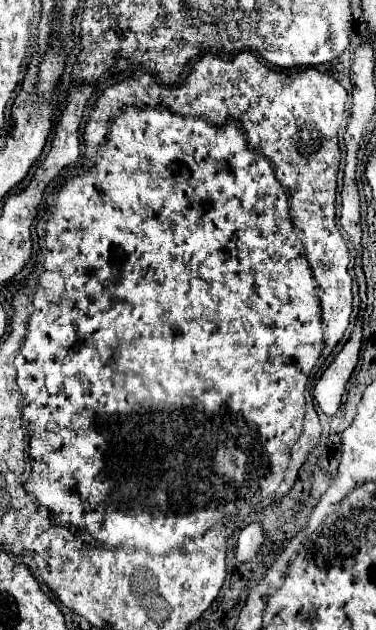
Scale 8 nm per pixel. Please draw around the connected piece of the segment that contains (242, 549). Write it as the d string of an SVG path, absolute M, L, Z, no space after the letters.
M251 523L245 529L241 529L241 533L237 537L237 551L235 551L237 561L243 563L243 561L255 557L261 543L263 543L263 529L259 523Z

